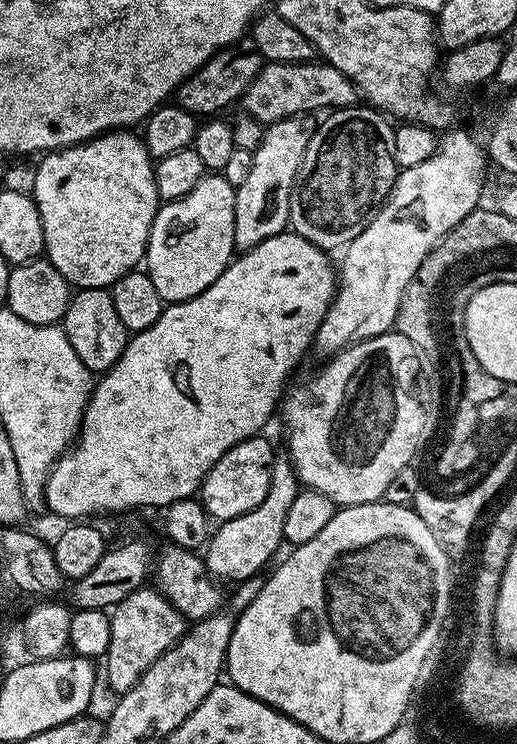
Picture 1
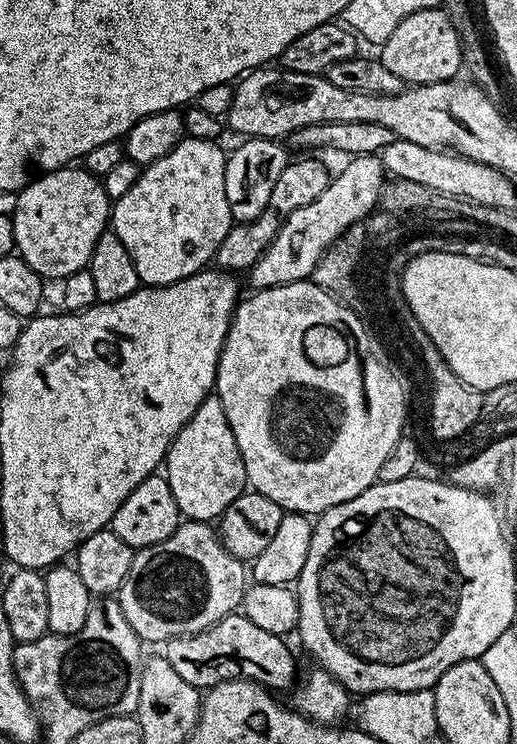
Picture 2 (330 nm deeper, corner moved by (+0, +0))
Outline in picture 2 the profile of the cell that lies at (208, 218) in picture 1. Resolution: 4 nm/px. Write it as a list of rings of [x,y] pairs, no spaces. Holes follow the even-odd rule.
[[[181,140],[166,158],[158,158],[158,162],[147,165],[138,182],[111,205],[111,231],[116,232],[118,238],[122,238],[122,246],[130,250],[141,285],[173,284],[205,271],[213,263],[218,246],[222,246],[222,238],[226,238],[234,223],[230,202],[226,202],[226,152],[220,146],[211,140]]]

